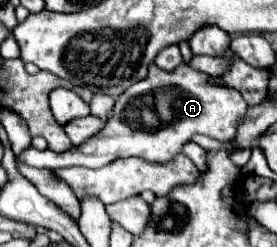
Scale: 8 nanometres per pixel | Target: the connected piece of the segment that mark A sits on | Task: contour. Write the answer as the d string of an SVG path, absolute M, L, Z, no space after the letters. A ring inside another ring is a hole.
M182 63L172 71L164 71L158 65L148 67L146 79L130 85L114 105L112 117L106 121L104 129L78 147L64 153L38 151L34 147L26 149L18 159L32 167L90 167L98 169L108 165L118 157L142 157L154 163L166 163L170 157L182 151L184 143L192 135L202 133L218 141L230 141L236 135L238 121L246 113L246 101L232 87L216 87L208 81L208 75Z

